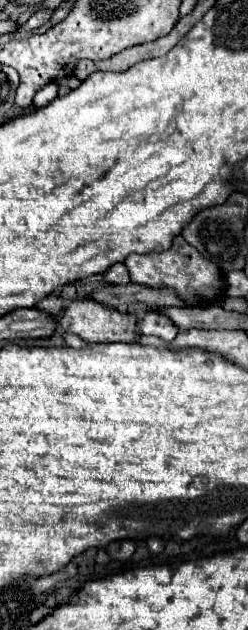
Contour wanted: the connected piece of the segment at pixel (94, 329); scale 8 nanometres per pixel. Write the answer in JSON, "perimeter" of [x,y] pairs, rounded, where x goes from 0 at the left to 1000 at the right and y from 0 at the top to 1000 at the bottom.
{"perimeter":[[[310,475],[270,484],[254,506],[238,506],[254,525],[319,532],[343,544],[544,544],[552,541],[552,503],[544,497],[480,497],[456,487],[407,484],[359,475]]]}

